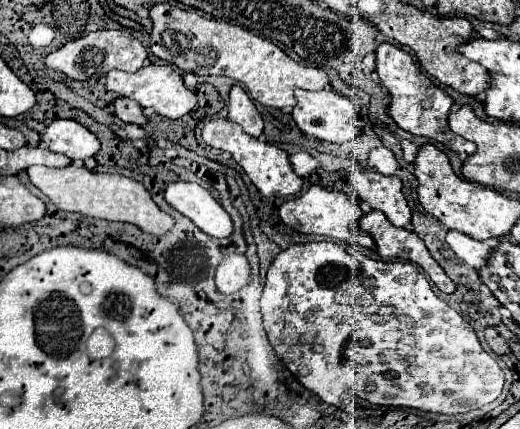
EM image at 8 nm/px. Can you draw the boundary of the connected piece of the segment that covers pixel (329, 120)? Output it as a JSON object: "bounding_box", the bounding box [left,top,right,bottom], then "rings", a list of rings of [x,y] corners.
{"bounding_box":[293,88,359,142],"rings":[[[297,88],[295,90],[297,106],[293,108],[293,120],[297,122],[299,130],[307,136],[313,136],[317,140],[325,142],[349,142],[357,136],[357,110],[359,102],[355,98],[347,98],[335,90],[319,90],[319,92],[307,92]]]}

